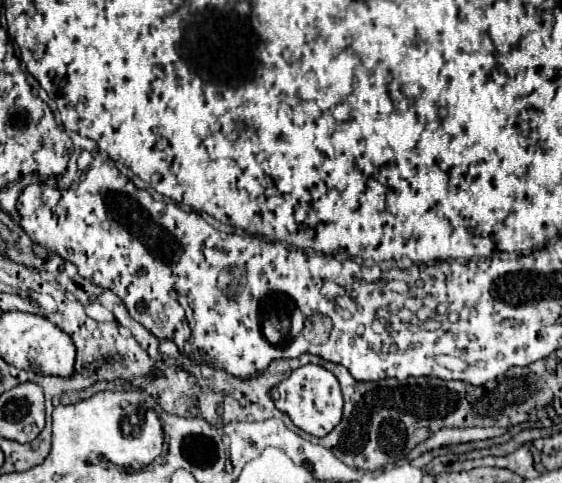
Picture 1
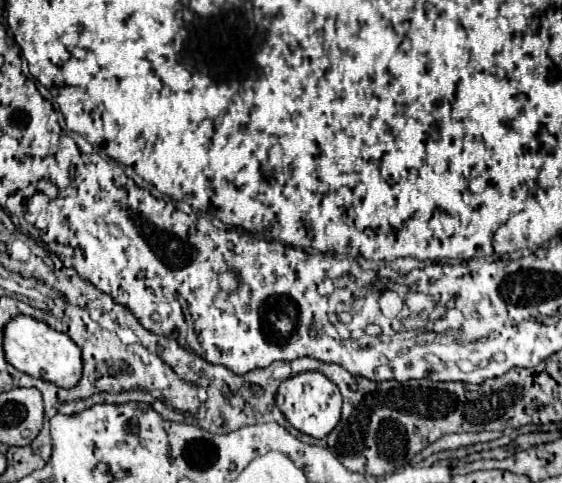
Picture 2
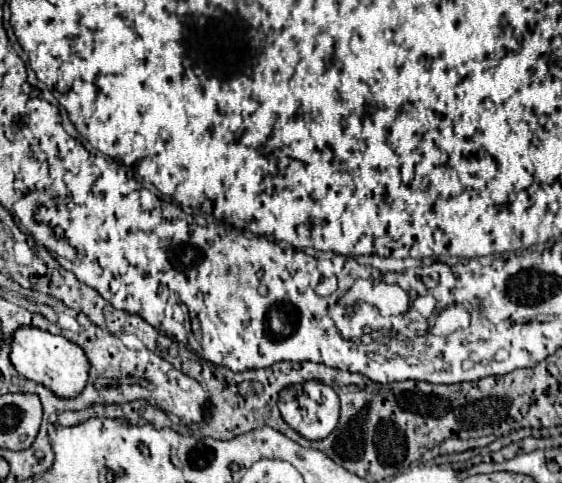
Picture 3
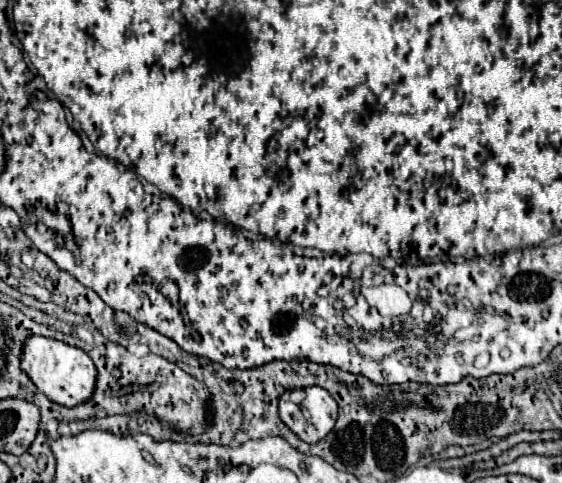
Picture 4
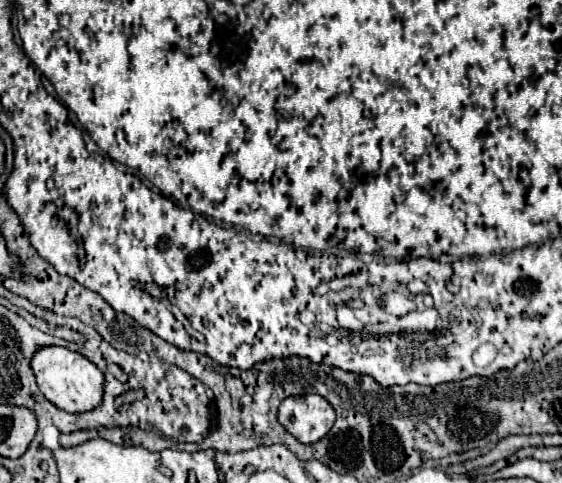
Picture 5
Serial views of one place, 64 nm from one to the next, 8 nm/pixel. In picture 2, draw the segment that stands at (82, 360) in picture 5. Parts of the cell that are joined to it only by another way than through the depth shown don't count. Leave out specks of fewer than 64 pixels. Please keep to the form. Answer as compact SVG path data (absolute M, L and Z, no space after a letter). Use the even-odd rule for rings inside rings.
M14 316L4 326L4 340L2 340L6 360L20 372L26 372L34 378L52 380L62 388L70 388L80 380L80 348L72 342L72 338L64 332L50 328L46 322L30 318L30 316Z

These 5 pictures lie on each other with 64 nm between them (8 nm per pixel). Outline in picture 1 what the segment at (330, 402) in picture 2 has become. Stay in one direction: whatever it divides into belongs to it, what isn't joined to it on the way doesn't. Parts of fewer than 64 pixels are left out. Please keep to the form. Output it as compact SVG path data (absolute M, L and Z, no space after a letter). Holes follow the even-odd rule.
M306 364L300 366L296 370L290 372L288 378L284 378L280 384L274 386L274 390L278 390L278 398L272 402L276 404L276 408L284 414L290 416L290 420L294 422L294 426L298 426L300 430L312 434L312 436L326 436L342 418L342 392L340 392L340 384L336 380L336 376L326 370L324 366L316 366L316 364Z

